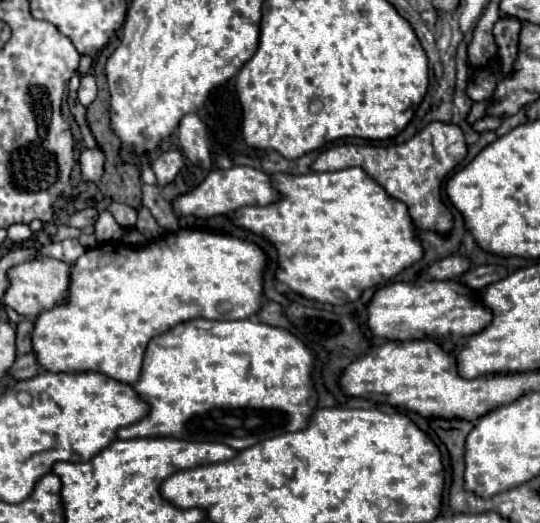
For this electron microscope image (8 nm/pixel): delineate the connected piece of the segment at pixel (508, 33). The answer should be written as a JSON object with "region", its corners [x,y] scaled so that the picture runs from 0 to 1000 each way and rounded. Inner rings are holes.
{"region":[[[926,33],[915,48],[915,75],[922,86],[922,109],[926,109],[926,136],[933,147],[941,147],[952,132],[952,117],[959,105],[959,67],[963,67],[967,44],[952,33]]]}

